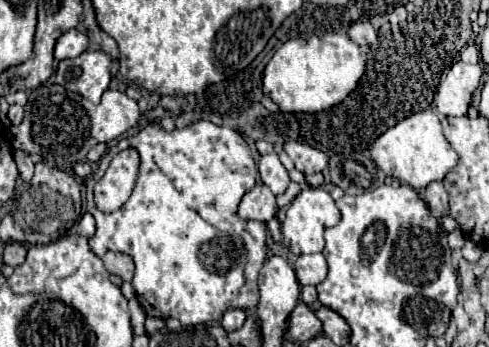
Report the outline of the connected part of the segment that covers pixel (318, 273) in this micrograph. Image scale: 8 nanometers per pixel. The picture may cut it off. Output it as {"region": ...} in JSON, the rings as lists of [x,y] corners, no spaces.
{"region":[[[323,253],[299,255],[295,261],[295,273],[301,285],[319,285],[327,277],[327,261]]]}

